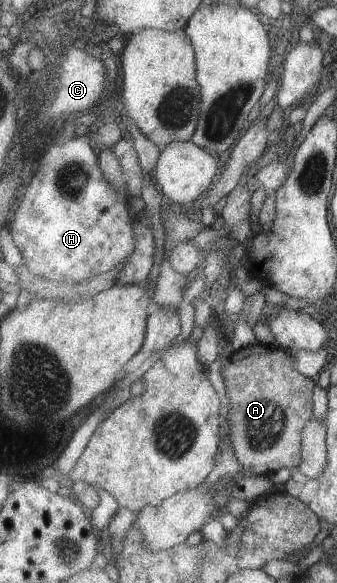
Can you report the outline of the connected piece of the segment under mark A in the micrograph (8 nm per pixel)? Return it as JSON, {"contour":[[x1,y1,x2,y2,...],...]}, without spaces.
{"contour":[[258,342,234,352,222,362,220,371,230,401,227,415,229,443,245,474,268,477,279,469,295,471,299,468,302,463,302,442,305,431,314,417,316,379,298,371,291,357]]}

